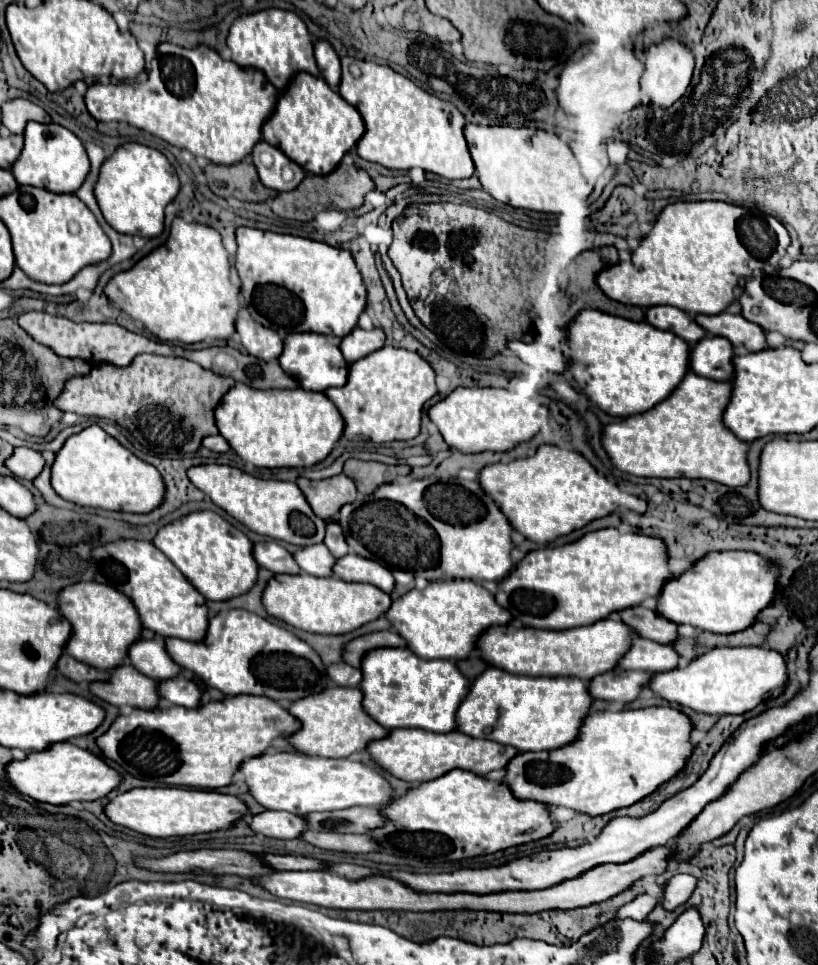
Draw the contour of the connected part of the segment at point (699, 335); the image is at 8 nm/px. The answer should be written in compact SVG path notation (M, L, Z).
M652 306L646 310L646 322L652 324L658 330L670 330L688 344L696 344L706 336L706 332L694 324L694 318L690 318L686 312L674 308L674 306Z

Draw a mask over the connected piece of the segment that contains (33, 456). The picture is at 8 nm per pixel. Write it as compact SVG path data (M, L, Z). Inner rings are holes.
M14 448L14 454L4 462L6 468L22 480L34 480L40 470L44 468L44 458L40 452L30 450L30 448Z

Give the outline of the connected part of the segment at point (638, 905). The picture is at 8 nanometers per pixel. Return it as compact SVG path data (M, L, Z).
M640 894L636 896L632 902L628 902L626 906L622 906L616 914L616 918L632 918L632 920L644 920L652 910L654 906L658 904L660 900L656 896L650 896L650 894Z

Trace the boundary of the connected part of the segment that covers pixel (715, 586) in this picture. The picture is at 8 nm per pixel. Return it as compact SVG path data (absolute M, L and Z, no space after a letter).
M710 552L680 576L664 582L656 610L674 624L690 624L714 634L740 632L756 622L756 614L770 604L776 578L774 566L754 552Z

